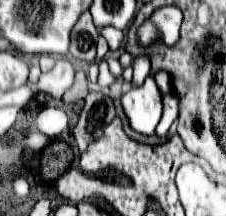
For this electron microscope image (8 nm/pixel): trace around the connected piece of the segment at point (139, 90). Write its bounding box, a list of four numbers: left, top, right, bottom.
[122,79,162,135]

